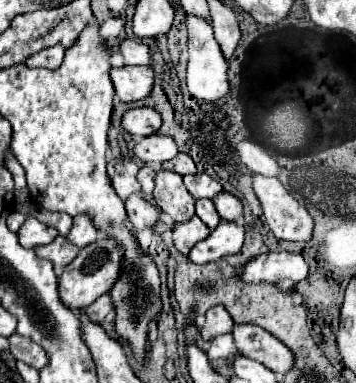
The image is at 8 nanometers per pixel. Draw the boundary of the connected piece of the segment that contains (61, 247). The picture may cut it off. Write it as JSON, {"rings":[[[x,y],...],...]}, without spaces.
{"rings":[[[57,237],[53,243],[41,245],[41,247],[35,249],[35,253],[37,253],[39,257],[49,259],[53,265],[59,265],[59,267],[69,265],[69,263],[75,259],[77,251],[79,251],[77,245],[69,243],[65,237]]]}

